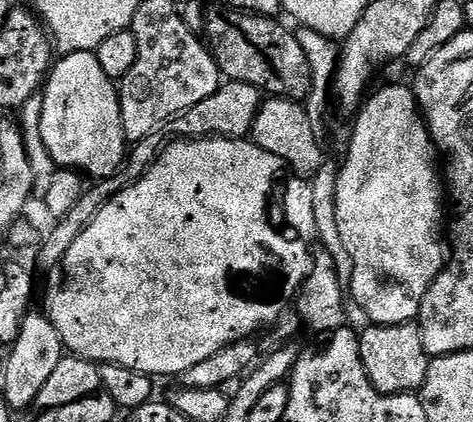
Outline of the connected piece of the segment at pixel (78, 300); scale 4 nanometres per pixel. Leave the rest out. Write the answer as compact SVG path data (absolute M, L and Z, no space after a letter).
M210 136L207 138L187 138L173 140L169 147L162 149L157 155L156 162L138 182L119 192L108 204L101 209L99 216L87 224L87 228L71 244L63 263L65 279L61 287L53 294L49 302L47 317L55 324L64 349L70 355L87 358L98 364L112 364L123 368L135 368L135 372L143 372L150 376L157 374L173 374L179 376L187 372L187 368L195 368L195 364L203 364L203 360L215 356L223 348L236 342L252 339L256 330L269 326L281 318L281 313L294 305L300 295L302 286L308 280L312 268L313 255L310 247L296 237L288 238L280 234L269 223L269 197L273 194L273 185L277 182L277 173L283 170L283 163L271 152L248 137L222 138Z

